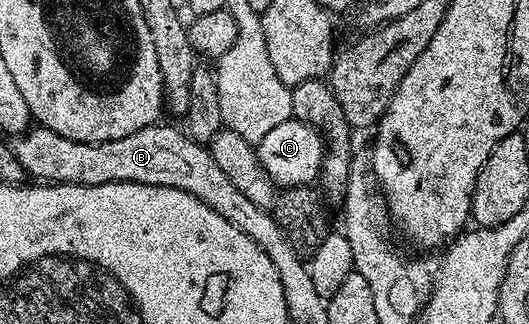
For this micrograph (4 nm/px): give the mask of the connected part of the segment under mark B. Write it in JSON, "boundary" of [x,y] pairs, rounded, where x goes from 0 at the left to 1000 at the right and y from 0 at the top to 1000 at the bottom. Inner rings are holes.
{"boundary":[[[293,380],[276,398],[250,410],[221,435],[193,438],[193,451],[212,466],[212,491],[227,491],[227,565],[299,568],[302,577],[340,580],[374,605],[416,664],[450,694],[510,793],[518,824],[533,824],[541,867],[560,861],[560,824],[577,821],[565,775],[546,747],[543,728],[512,654],[467,617],[459,596],[437,568],[405,485],[380,441],[359,426],[346,401]]]}

